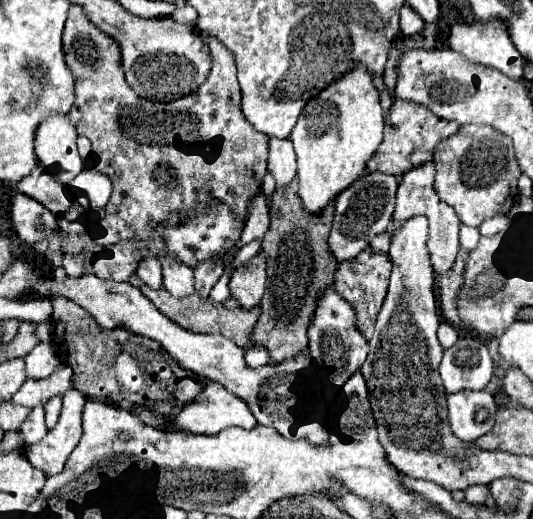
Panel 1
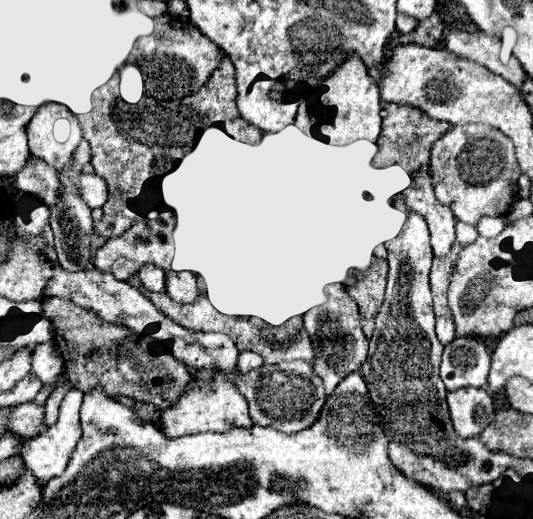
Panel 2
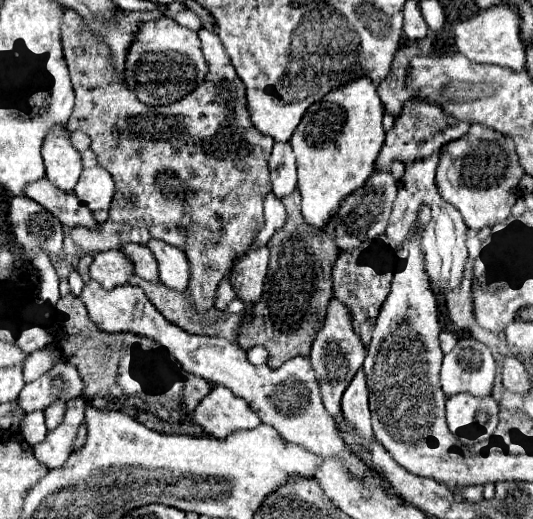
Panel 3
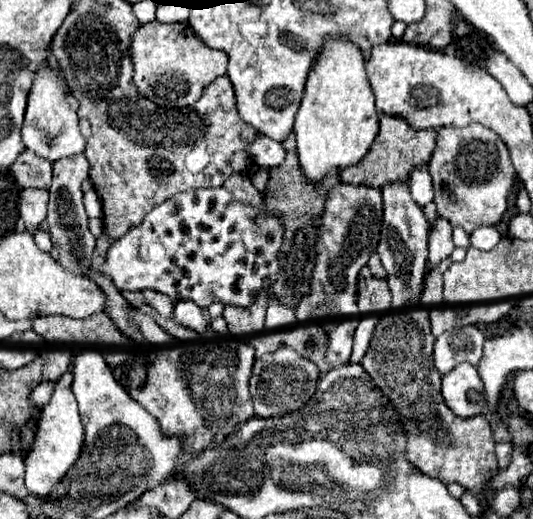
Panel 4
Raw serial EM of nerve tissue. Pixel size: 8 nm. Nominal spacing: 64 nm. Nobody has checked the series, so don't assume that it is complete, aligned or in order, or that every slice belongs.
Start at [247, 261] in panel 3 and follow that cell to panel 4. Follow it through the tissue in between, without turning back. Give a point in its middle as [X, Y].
[244, 323]

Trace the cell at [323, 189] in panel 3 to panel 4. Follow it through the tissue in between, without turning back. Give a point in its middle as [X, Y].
[338, 122]

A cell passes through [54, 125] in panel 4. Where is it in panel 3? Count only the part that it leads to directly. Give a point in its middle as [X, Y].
[64, 165]

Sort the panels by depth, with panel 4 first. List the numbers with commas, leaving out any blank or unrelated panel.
4, 2, 1, 3

